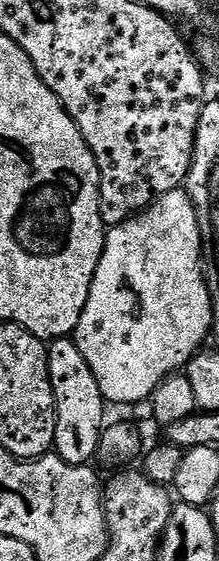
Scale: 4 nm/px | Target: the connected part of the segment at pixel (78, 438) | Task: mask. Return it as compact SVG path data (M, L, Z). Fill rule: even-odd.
M74 340L52 341L47 355L51 386L55 396L55 448L58 460L70 465L86 465L96 460L100 437L105 428L103 408L105 402L85 355Z

